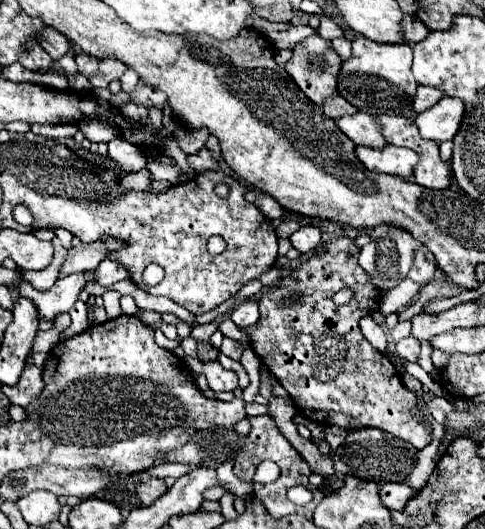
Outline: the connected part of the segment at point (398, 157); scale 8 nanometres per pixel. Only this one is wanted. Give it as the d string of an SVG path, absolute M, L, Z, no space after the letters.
M356 145L356 157L368 171L396 175L402 179L410 179L412 167L418 163L416 151L396 147L396 145L388 145L382 149Z

